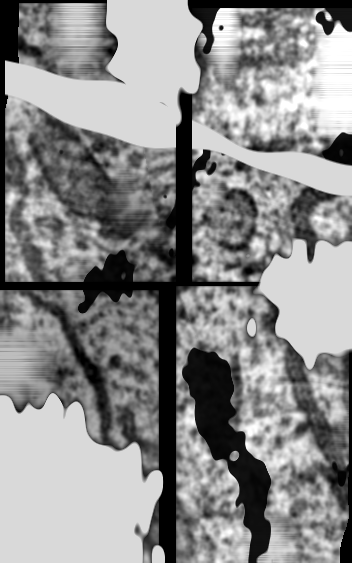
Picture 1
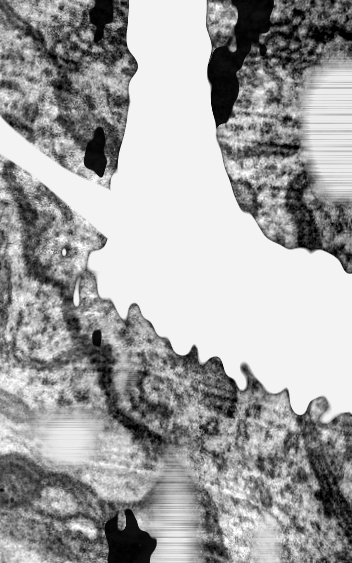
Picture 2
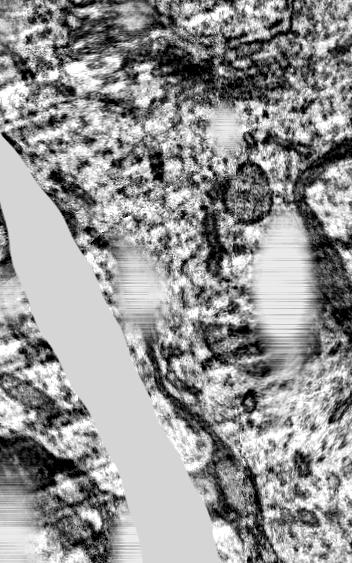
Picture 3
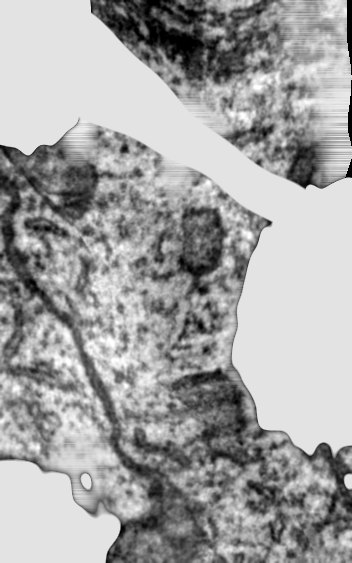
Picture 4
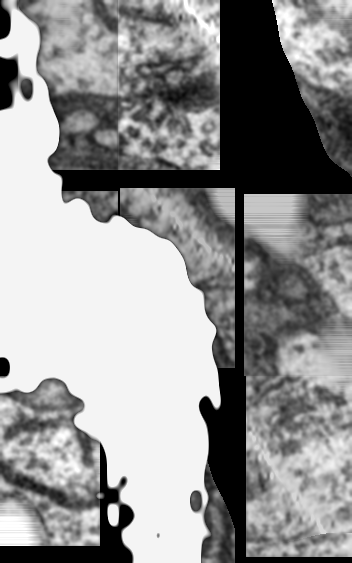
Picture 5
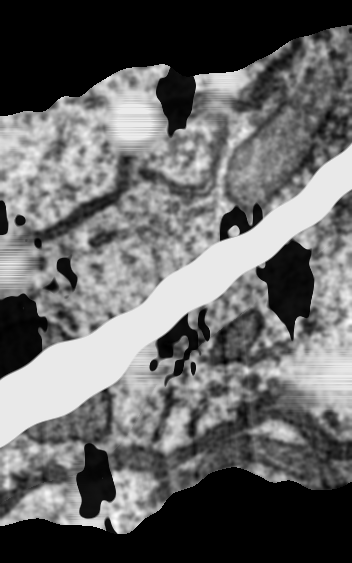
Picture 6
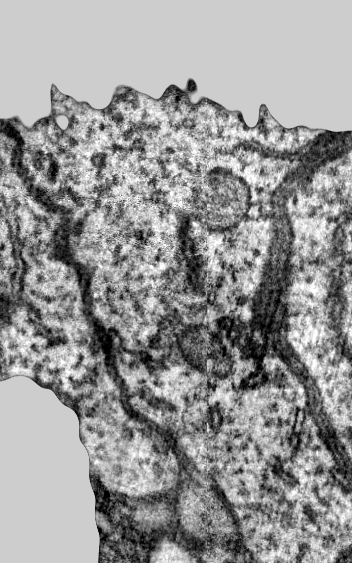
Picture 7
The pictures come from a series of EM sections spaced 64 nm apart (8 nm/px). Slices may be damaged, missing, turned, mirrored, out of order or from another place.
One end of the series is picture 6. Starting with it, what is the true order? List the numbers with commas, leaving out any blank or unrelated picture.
6, 5, 4, 1, 2, 3, 7

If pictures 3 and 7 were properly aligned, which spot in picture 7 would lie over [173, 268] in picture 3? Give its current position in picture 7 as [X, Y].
[144, 282]

